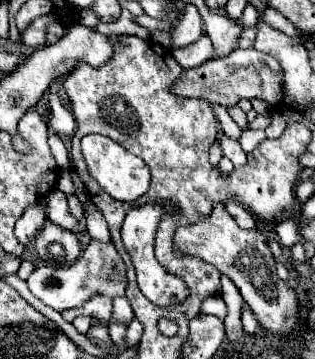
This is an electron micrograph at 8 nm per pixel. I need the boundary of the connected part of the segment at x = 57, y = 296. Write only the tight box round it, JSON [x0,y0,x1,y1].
[27,240,127,312]

